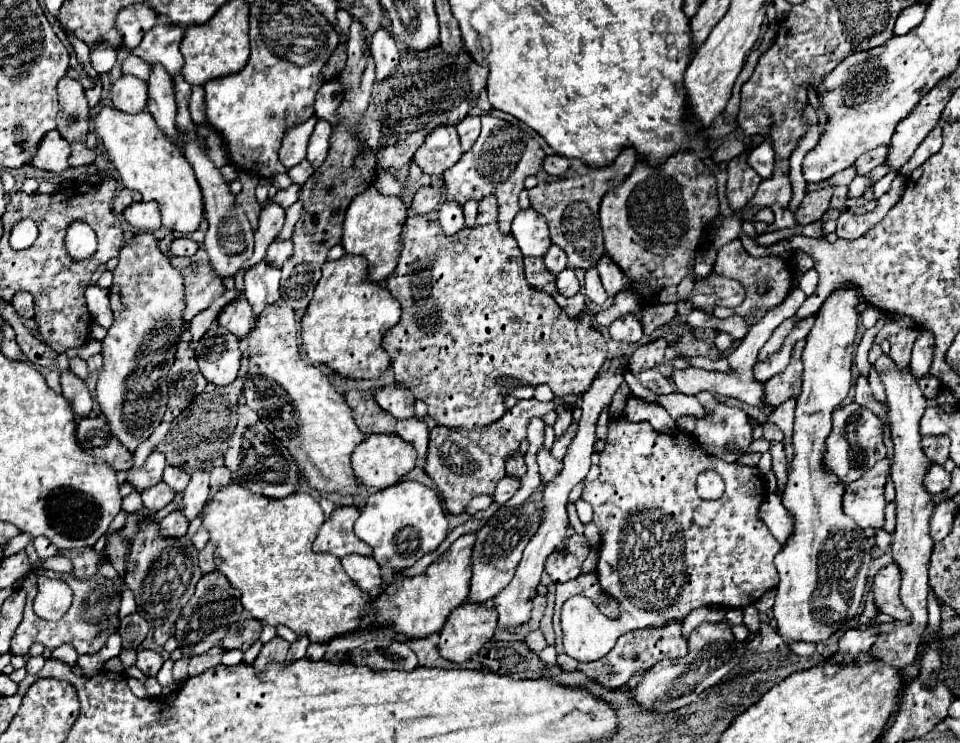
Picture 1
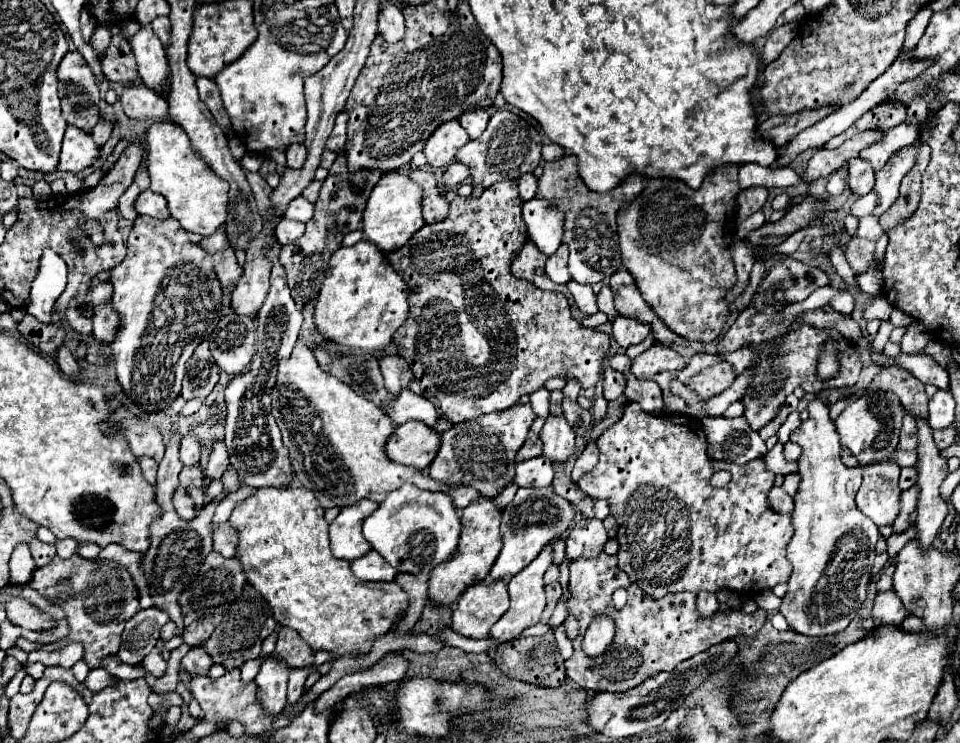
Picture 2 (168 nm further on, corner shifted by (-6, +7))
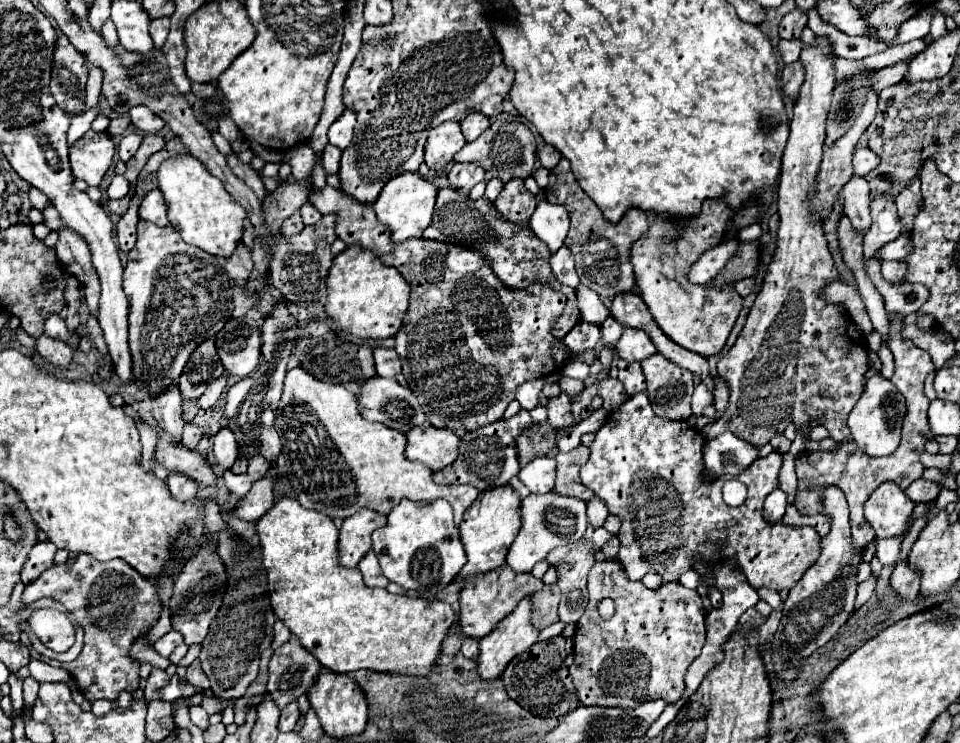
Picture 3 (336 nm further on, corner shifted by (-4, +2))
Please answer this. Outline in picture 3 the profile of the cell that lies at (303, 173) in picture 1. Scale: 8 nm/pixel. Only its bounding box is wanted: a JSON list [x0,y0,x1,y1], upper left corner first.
[323,144,341,174]

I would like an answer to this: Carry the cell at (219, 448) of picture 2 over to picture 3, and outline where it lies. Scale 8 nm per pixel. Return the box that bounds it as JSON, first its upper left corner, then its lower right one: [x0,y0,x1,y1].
[213,428,239,470]

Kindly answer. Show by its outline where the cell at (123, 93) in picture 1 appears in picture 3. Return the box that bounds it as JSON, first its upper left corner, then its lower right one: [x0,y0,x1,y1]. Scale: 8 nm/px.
[129,106,165,134]

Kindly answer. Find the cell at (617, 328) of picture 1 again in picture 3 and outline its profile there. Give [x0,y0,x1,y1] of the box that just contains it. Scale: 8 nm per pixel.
[615,328,657,362]

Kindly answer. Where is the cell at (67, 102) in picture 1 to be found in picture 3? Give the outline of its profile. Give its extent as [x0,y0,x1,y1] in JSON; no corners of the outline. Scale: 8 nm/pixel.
[51,34,87,116]

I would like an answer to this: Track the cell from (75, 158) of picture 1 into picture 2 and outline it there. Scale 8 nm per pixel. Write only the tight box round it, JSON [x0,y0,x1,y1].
[91,119,113,147]

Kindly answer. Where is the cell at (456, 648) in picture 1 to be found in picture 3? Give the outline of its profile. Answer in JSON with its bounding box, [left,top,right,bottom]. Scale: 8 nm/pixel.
[459,566,543,638]

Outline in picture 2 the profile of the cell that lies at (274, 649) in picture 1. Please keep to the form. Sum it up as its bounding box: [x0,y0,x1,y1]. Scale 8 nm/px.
[255,657,287,715]

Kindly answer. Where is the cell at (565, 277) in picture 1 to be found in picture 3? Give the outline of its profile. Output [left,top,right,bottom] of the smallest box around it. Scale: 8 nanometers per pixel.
[577,284,609,326]

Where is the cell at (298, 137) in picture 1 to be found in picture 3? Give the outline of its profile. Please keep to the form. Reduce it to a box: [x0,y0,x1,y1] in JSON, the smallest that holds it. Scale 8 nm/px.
[285,144,315,180]

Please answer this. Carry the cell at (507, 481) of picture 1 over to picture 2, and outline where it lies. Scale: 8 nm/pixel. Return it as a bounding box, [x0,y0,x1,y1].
[515,457,555,487]

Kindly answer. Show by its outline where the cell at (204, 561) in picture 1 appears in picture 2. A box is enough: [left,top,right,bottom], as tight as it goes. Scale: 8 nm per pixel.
[213,523,237,557]

